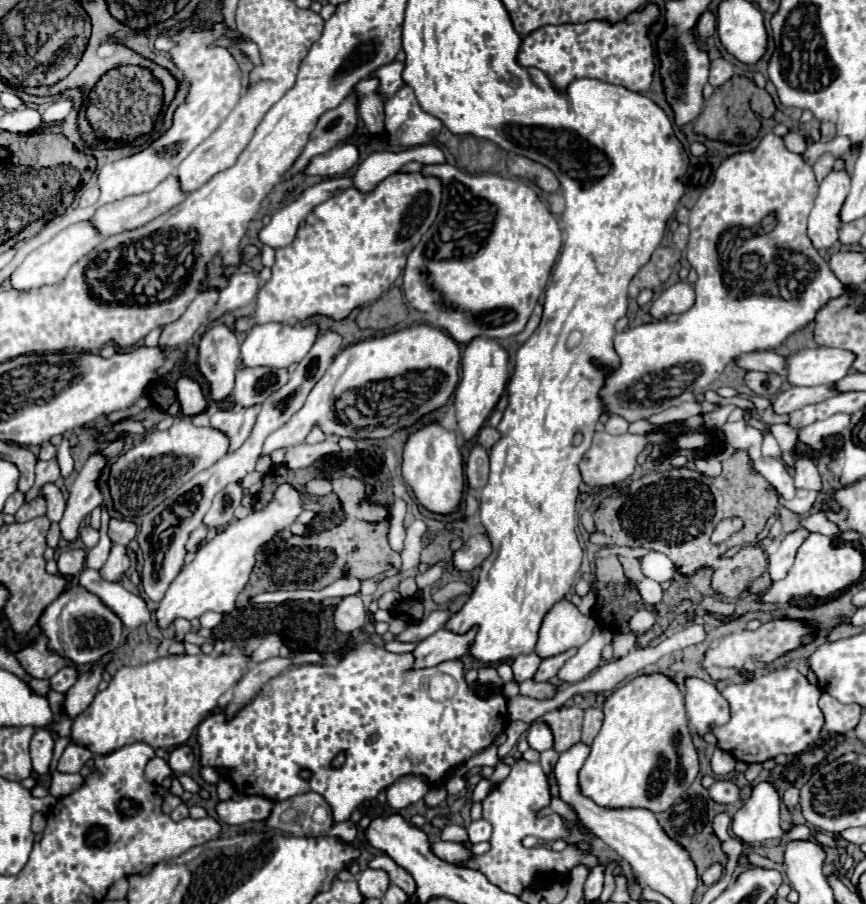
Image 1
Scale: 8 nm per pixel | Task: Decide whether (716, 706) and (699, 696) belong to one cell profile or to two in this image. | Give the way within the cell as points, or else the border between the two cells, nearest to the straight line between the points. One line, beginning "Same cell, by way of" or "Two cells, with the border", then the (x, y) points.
Same cell, by way of (707, 701)

